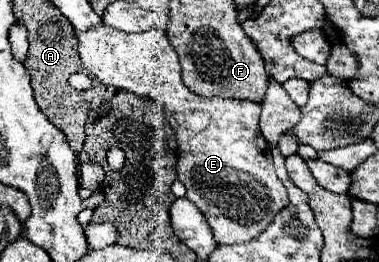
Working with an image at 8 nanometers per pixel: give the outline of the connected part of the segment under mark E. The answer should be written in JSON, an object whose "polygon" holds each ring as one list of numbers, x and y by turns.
{"polygon":[[101,25,87,33,79,33,79,55,89,75,99,79,101,83,111,85,115,89,131,91,139,97,151,97,161,103,163,117,167,119,177,137,177,179,185,185,187,199,191,199,205,215,217,245,253,241,273,221,273,217,287,207,287,189,277,179,273,169,271,147,259,133,261,105,255,101,239,99,207,99,191,93,191,89,183,85,179,57,177,51,171,47,165,29,157,27,143,33,123,33,109,25]]}

